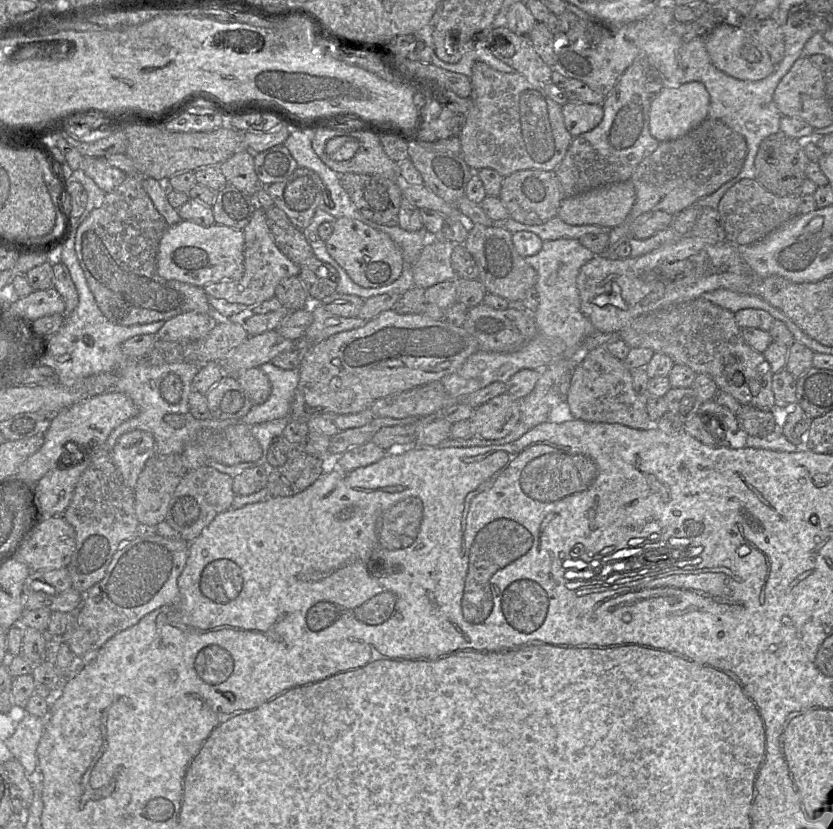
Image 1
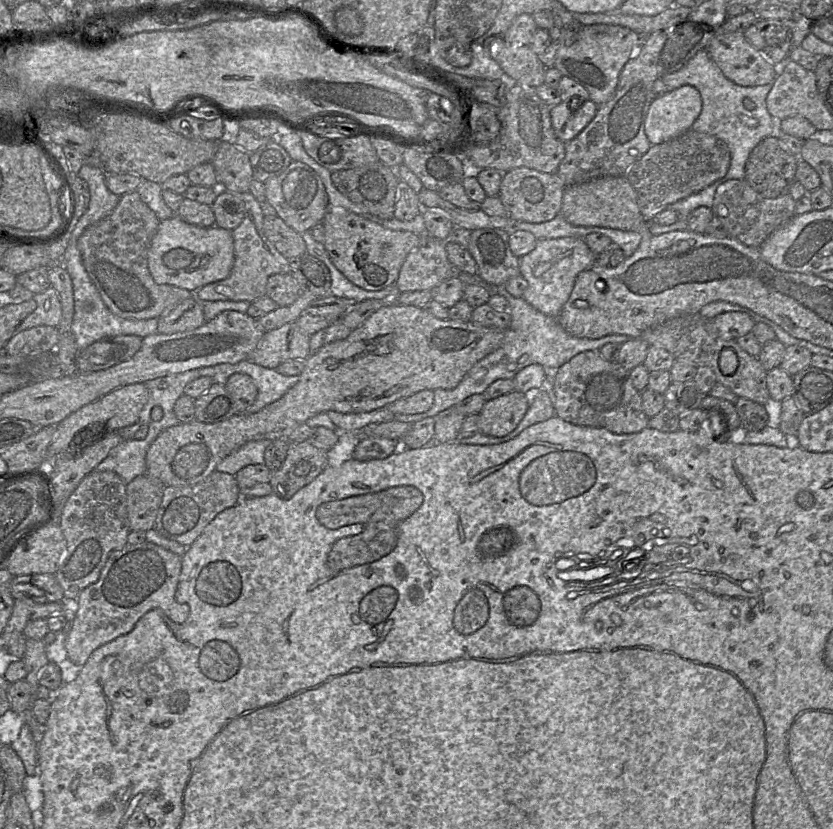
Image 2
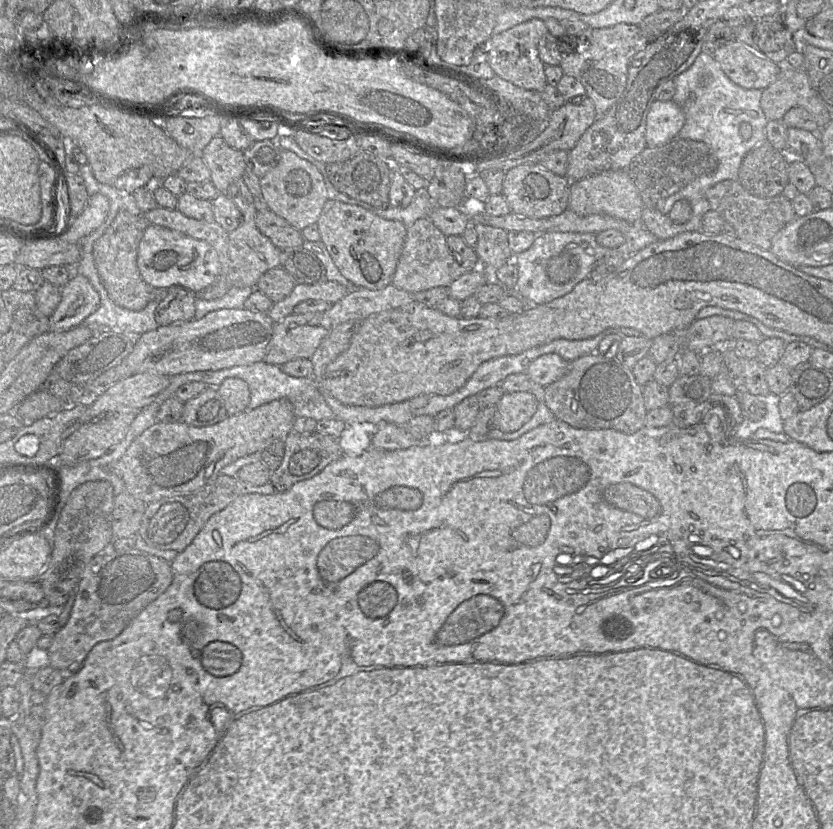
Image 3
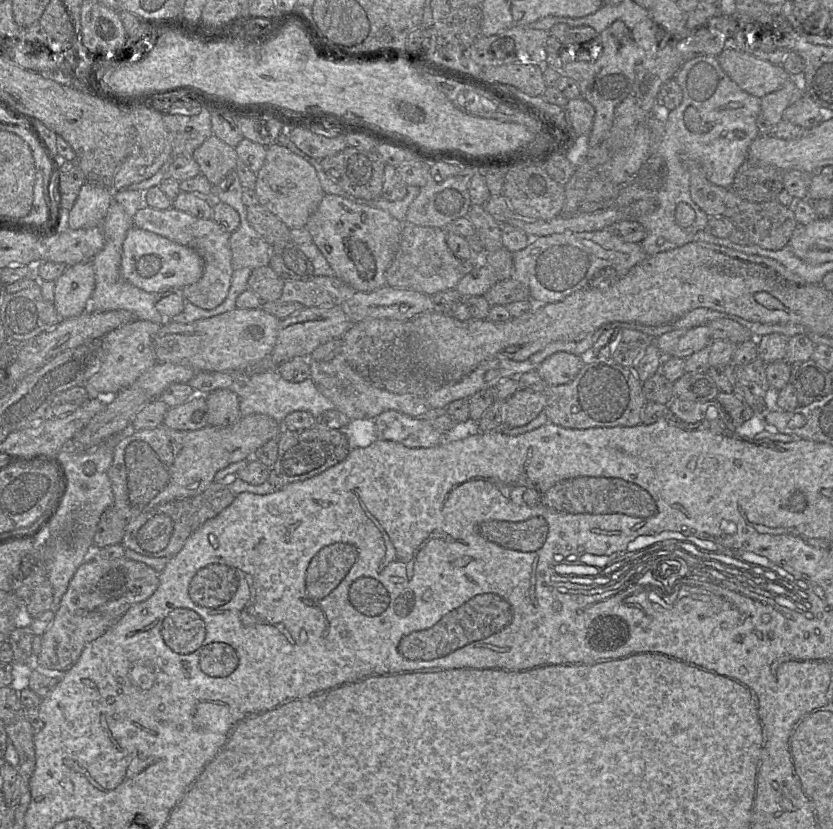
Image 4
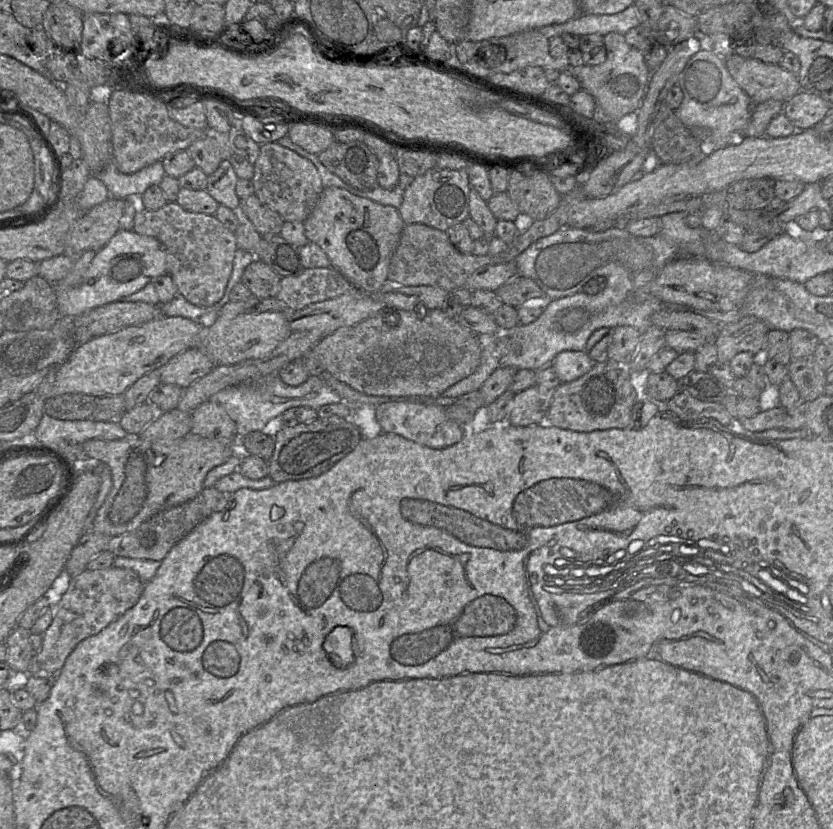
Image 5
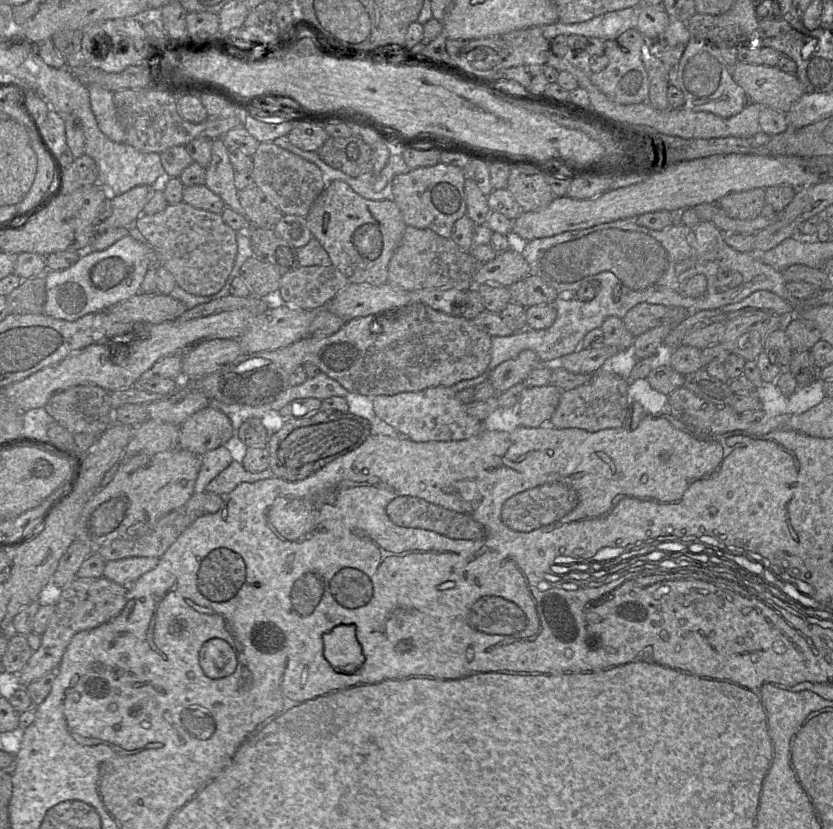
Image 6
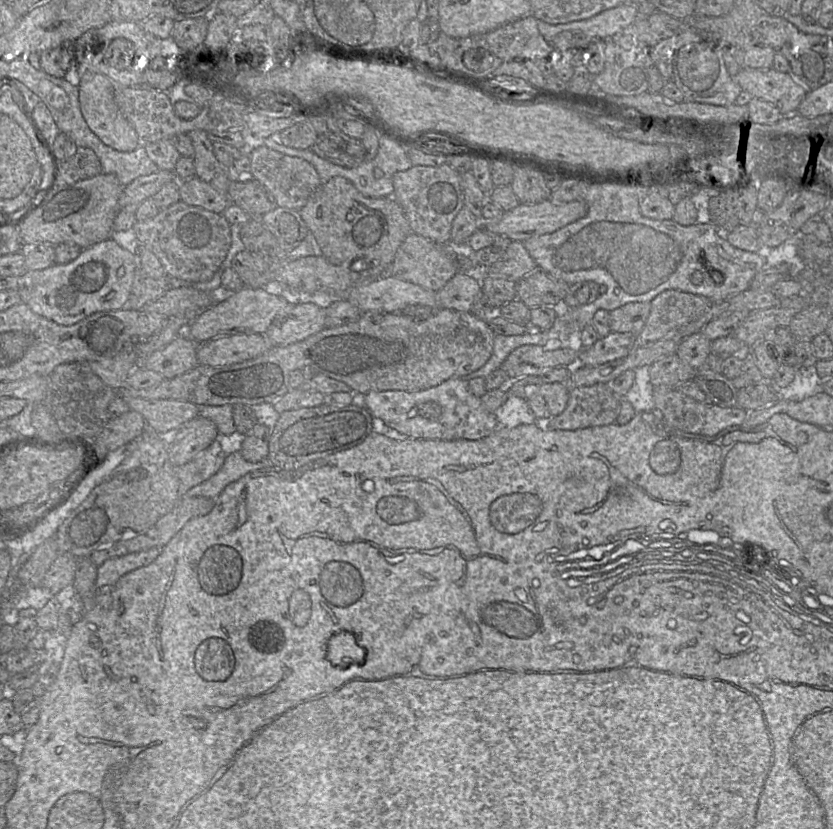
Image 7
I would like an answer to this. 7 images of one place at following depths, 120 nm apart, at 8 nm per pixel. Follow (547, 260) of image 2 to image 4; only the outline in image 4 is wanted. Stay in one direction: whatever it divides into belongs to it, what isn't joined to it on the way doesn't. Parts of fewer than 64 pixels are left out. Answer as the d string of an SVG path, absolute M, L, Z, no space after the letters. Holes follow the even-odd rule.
M608 228L590 232L564 231L548 236L531 237L530 244L512 253L513 278L524 284L536 303L562 301L573 292L586 287L594 275L612 267L624 276L647 257L641 243L624 242Z

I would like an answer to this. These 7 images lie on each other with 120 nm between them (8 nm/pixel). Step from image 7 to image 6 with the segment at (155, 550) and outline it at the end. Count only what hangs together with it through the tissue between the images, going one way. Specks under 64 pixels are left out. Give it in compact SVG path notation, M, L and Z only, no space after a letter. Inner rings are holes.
M127 557L106 561L103 576L123 586L130 586L144 573L154 569L158 557Z

